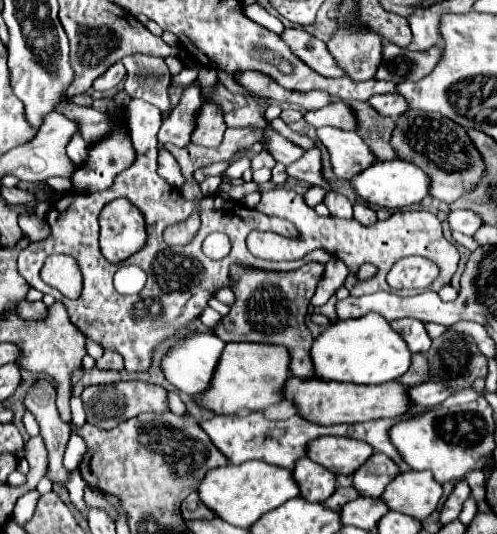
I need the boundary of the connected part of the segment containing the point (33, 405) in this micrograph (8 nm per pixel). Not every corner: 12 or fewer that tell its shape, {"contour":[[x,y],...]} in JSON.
{"contour":[[38,380],[26,394],[48,450],[46,478],[66,486],[62,456],[70,426],[58,416],[54,386]]}

